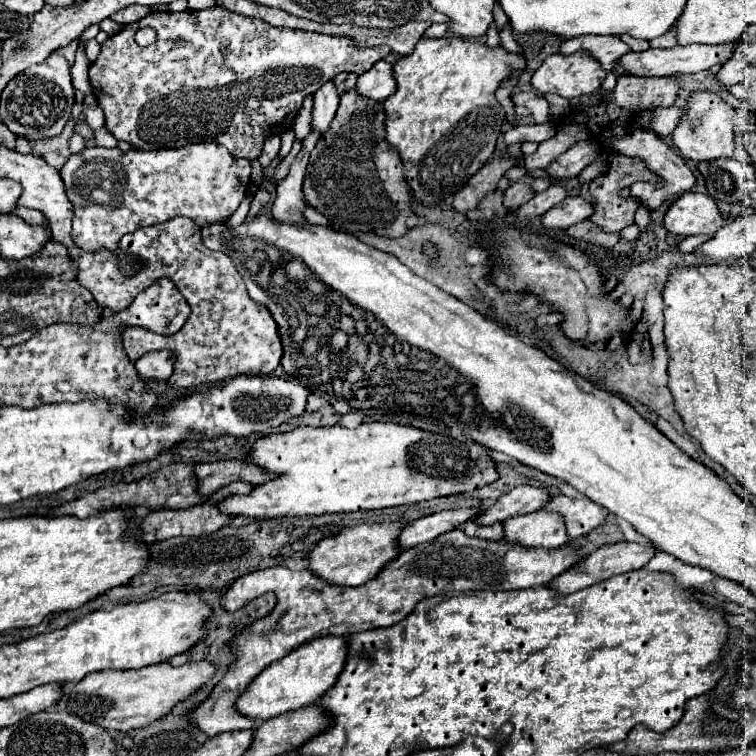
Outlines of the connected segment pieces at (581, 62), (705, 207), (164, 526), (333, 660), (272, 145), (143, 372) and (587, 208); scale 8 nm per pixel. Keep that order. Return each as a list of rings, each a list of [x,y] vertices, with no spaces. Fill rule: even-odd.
[[[589,51],[549,55],[533,73],[531,83],[539,93],[557,93],[565,99],[593,93],[601,87],[607,71]]]
[[[687,191],[665,213],[663,225],[673,235],[715,235],[719,227],[729,223],[721,217],[709,195]]]
[[[237,481],[237,483],[231,483],[223,489],[219,489],[217,493],[211,495],[209,501],[201,503],[201,505],[195,505],[195,507],[189,507],[189,509],[181,509],[181,511],[173,511],[173,509],[159,509],[159,511],[153,511],[149,513],[145,519],[143,519],[143,525],[141,525],[141,531],[145,533],[145,539],[147,541],[163,541],[163,539],[169,539],[169,537],[177,537],[177,535],[189,535],[189,537],[197,537],[197,535],[205,535],[205,533],[213,533],[221,527],[225,527],[233,515],[223,515],[219,511],[219,503],[225,501],[227,497],[231,495],[249,495],[253,491],[255,485],[251,483],[243,483],[243,481]]]
[[[327,635],[327,637],[311,639],[309,643],[301,645],[297,651],[291,651],[285,659],[281,659],[281,663],[273,663],[273,667],[267,667],[249,685],[249,691],[245,691],[237,699],[237,709],[243,715],[257,719],[257,723],[263,723],[281,713],[317,703],[337,683],[337,679],[345,667],[347,647],[349,647],[347,637]]]
[[[277,135],[269,137],[269,139],[265,141],[265,147],[263,147],[263,151],[261,151],[259,163],[261,163],[263,167],[267,167],[267,165],[271,163],[271,159],[273,159],[273,157],[279,153],[279,147],[281,147],[281,141],[279,141],[279,137],[277,137]]]
[[[151,351],[143,355],[135,367],[143,379],[169,379],[173,373],[175,355],[171,351]]]
[[[569,197],[543,215],[545,229],[567,229],[593,215],[593,203],[583,197]]]

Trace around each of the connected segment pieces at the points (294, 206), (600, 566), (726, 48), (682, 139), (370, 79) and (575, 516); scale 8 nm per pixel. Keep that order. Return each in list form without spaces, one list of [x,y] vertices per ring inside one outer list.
[[[311,129],[309,135],[303,139],[303,147],[297,153],[295,161],[289,165],[287,177],[279,183],[279,185],[285,185],[285,187],[279,187],[281,193],[277,197],[277,203],[272,204],[271,212],[273,217],[283,219],[283,221],[299,221],[299,223],[305,221],[305,217],[301,215],[301,211],[305,207],[305,199],[303,199],[303,191],[301,191],[299,185],[303,183],[303,175],[305,175],[305,167],[307,167],[307,161],[309,161],[309,153],[313,151],[319,135],[321,133],[315,133]]]
[[[619,541],[619,543],[613,543],[613,545],[603,545],[597,551],[593,551],[591,555],[587,555],[583,563],[579,563],[577,567],[571,567],[569,571],[565,571],[557,579],[553,579],[549,583],[549,587],[555,589],[555,591],[561,591],[561,593],[575,593],[575,591],[591,587],[591,585],[595,585],[599,581],[605,581],[605,579],[609,579],[613,575],[627,573],[627,571],[633,571],[633,569],[641,569],[651,561],[653,555],[655,555],[655,549],[649,547],[649,545],[643,545],[643,543]]]
[[[737,41],[725,43],[725,45],[689,45],[689,47],[671,47],[671,49],[647,49],[643,53],[627,53],[619,59],[619,63],[631,73],[631,75],[645,75],[645,77],[663,77],[663,75],[675,75],[675,73],[699,73],[705,69],[711,69],[713,65],[723,65],[729,61],[737,47]]]
[[[695,91],[687,97],[687,111],[673,129],[671,139],[679,153],[693,161],[709,161],[719,157],[733,157],[733,115],[735,109],[729,107],[713,91]]]
[[[377,61],[369,71],[359,75],[357,91],[361,91],[361,95],[365,97],[385,101],[389,95],[397,91],[397,83],[393,77],[393,65],[387,61]]]
[[[555,495],[545,509],[557,511],[565,517],[567,535],[571,539],[587,535],[589,531],[603,525],[607,519],[607,511],[603,507],[591,503],[589,499],[573,499],[565,495]]]

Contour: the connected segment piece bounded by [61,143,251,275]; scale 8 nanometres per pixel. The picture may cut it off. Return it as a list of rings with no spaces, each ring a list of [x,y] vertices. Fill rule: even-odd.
[[[193,143],[189,147],[159,149],[159,151],[129,149],[125,153],[119,147],[113,147],[113,149],[91,147],[71,155],[65,167],[61,169],[61,177],[67,187],[67,195],[75,205],[75,217],[73,217],[75,243],[83,251],[105,249],[113,253],[121,273],[135,275],[139,267],[135,265],[135,255],[119,247],[119,241],[125,233],[133,233],[141,227],[155,225],[155,223],[173,219],[177,215],[191,217],[199,227],[205,227],[215,221],[225,221],[235,213],[235,209],[239,207],[239,203],[245,199],[249,191],[251,165],[247,159],[241,159],[241,165],[237,165],[237,159],[227,151],[227,147],[221,147],[219,143]]]

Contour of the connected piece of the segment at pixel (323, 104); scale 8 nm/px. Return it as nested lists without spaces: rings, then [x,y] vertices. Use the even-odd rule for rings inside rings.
[[[327,81],[323,87],[319,87],[315,91],[315,105],[313,105],[313,129],[319,129],[321,133],[325,131],[325,127],[329,127],[337,105],[339,105],[339,91],[333,85],[333,81]]]

